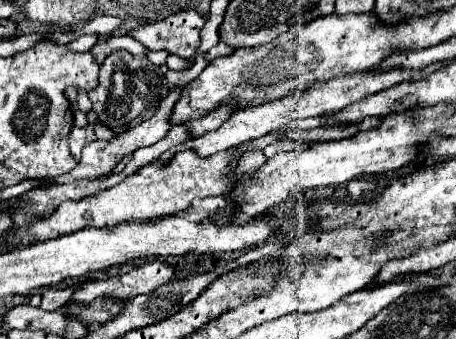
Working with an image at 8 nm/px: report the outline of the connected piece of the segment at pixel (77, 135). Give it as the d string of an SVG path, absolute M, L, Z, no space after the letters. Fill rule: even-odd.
M73 127L68 136L68 143L71 154L76 161L81 157L81 150L87 143L87 136L85 128Z

